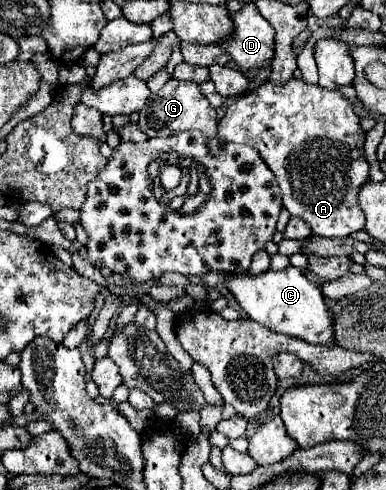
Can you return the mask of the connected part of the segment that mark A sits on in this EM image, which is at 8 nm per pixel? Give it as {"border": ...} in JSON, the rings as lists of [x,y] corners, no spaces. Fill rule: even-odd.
{"border":[[[302,78],[266,82],[226,108],[226,114],[218,120],[216,136],[228,142],[248,144],[260,152],[276,176],[284,208],[292,216],[300,216],[312,228],[314,236],[350,236],[364,228],[364,212],[358,204],[360,186],[368,180],[370,172],[370,164],[364,156],[364,130],[360,128],[360,118],[354,114],[354,106],[338,90],[324,90]]]}

